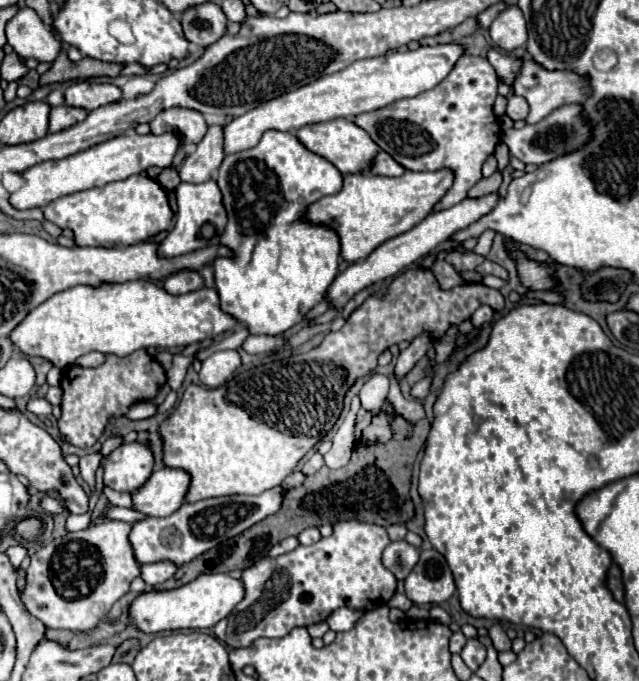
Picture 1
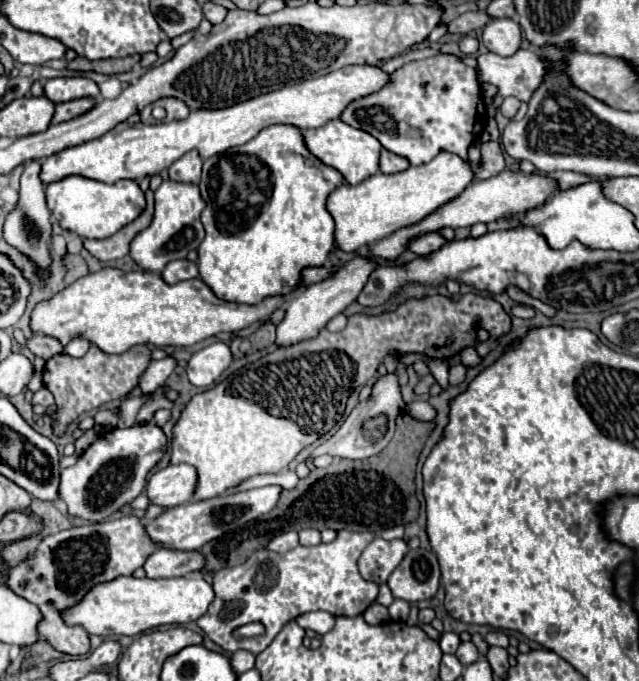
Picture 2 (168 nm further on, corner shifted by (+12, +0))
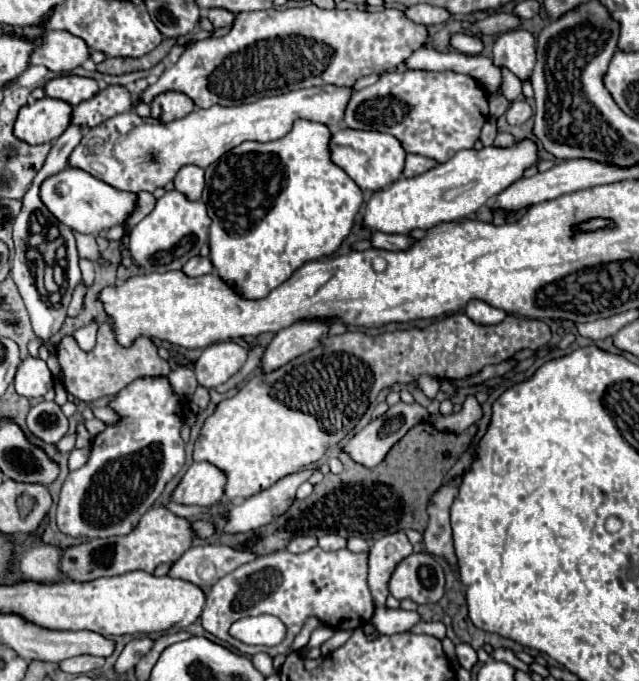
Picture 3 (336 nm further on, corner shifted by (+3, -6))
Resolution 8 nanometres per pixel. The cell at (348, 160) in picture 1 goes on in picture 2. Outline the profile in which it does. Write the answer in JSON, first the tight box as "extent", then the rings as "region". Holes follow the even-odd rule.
{"extent":[304,118,382,186],"region":[[[338,118],[336,120],[330,120],[322,128],[308,128],[304,132],[304,142],[306,142],[308,150],[318,160],[322,160],[324,164],[328,164],[328,166],[336,168],[338,172],[342,172],[342,176],[346,178],[346,182],[350,182],[352,186],[354,184],[360,184],[362,180],[370,178],[372,174],[378,172],[378,160],[380,160],[382,144],[374,136],[370,136],[368,132],[358,130],[358,128],[352,128],[352,126],[344,124]]]}

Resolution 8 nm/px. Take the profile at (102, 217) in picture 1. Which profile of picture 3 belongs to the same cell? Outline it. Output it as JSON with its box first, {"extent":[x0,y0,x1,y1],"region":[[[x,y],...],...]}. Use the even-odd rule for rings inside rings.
{"extent":[41,168,137,234],"region":[[[65,168],[63,172],[47,178],[41,184],[41,200],[59,222],[81,234],[99,234],[113,226],[125,224],[137,208],[137,194],[121,192],[79,168]]]}

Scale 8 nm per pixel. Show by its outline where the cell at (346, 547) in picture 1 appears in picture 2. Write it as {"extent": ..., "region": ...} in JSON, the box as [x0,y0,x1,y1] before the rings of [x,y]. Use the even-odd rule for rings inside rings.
{"extent":[198,532,378,654],"region":[[[338,532],[338,538],[330,544],[296,546],[284,556],[262,548],[256,550],[244,564],[212,572],[214,600],[206,614],[198,618],[198,626],[210,640],[230,654],[240,648],[260,654],[270,646],[286,622],[304,612],[326,610],[332,616],[362,614],[378,594],[378,584],[366,582],[356,568],[360,552],[372,542],[372,538],[374,536],[370,532]],[[256,620],[266,626],[264,636],[246,640],[232,636],[234,628]]]}

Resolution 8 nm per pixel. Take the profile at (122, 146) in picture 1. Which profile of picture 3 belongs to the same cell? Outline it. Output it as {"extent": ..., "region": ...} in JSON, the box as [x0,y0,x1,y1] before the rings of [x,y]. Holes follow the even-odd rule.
{"extent":[69,86,353,192],"region":[[[317,86],[279,96],[265,96],[253,104],[231,108],[195,108],[185,118],[173,120],[169,124],[153,118],[139,118],[131,110],[117,114],[95,128],[89,128],[79,146],[69,156],[69,166],[85,170],[117,190],[153,192],[155,188],[171,182],[181,166],[195,164],[207,168],[241,142],[273,142],[283,138],[293,128],[295,118],[321,122],[331,128],[343,122],[345,106],[349,104],[351,94],[353,88],[349,86]]]}

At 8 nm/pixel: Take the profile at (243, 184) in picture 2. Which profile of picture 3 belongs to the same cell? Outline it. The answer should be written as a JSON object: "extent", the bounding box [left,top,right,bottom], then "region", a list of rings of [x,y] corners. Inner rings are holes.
{"extent":[201,118,363,298],"region":[[[299,118],[287,136],[265,144],[243,142],[205,170],[205,190],[201,200],[213,220],[209,228],[209,258],[217,276],[241,298],[265,298],[303,264],[335,254],[351,232],[355,214],[363,204],[363,194],[347,172],[329,160],[329,138],[331,132],[325,124]]]}

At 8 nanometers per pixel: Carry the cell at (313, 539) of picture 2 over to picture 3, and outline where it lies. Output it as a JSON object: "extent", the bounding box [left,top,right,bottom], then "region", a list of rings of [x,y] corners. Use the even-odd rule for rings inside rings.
{"extent":[319,534,347,550],"region":[[[327,534],[327,536],[319,538],[319,548],[323,548],[323,550],[341,550],[341,548],[345,548],[345,544],[347,544],[347,540],[337,534]]]}

